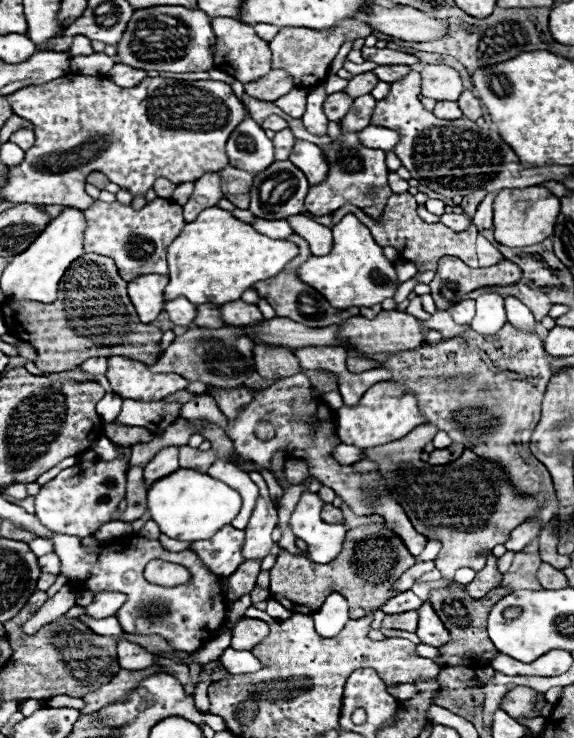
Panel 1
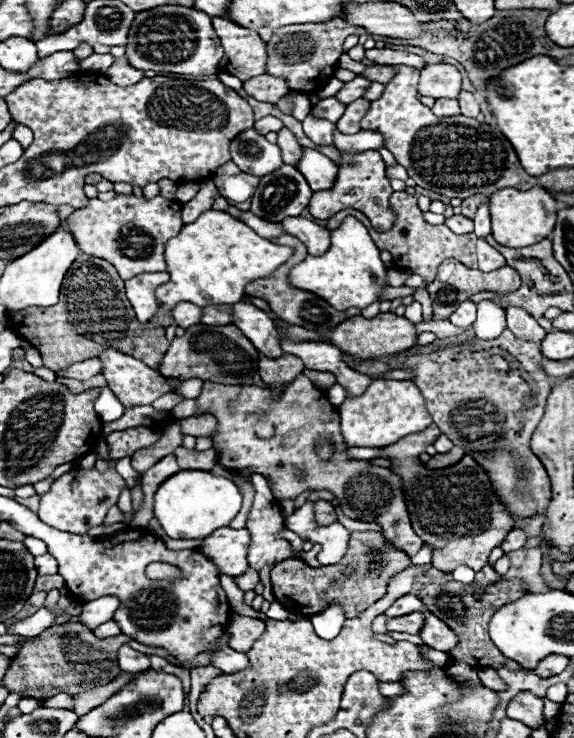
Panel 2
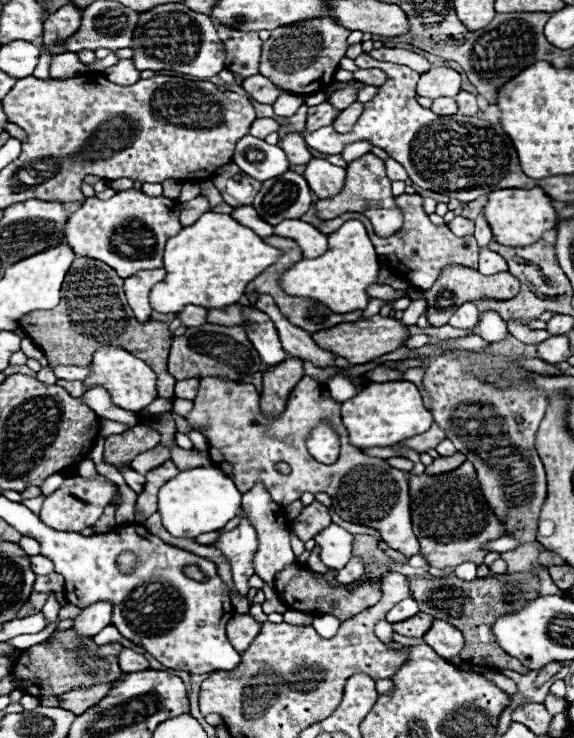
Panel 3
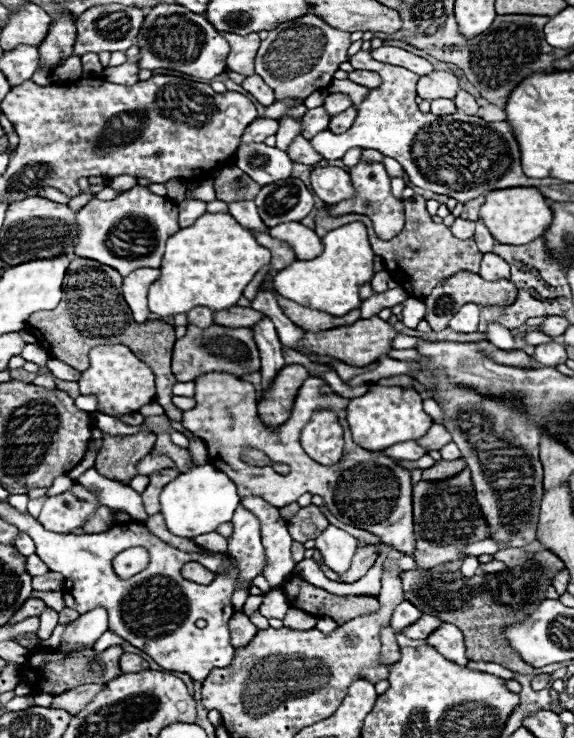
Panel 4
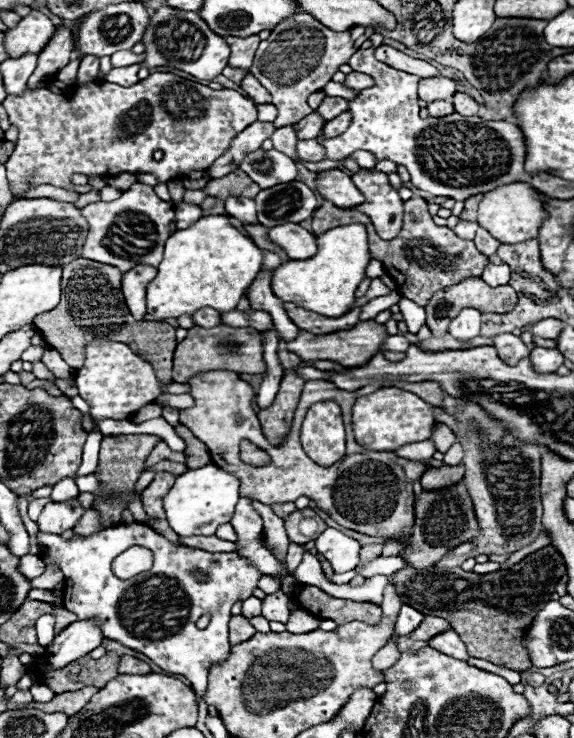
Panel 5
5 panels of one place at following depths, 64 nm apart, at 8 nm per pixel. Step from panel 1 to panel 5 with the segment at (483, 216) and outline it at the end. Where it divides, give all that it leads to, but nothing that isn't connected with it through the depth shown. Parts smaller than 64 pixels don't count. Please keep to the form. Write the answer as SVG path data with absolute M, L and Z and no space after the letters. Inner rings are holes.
M478 228L476 238L474 238L474 244L476 244L476 248L478 248L484 256L494 256L494 254L496 254L496 248L500 246L500 242L496 242L484 228Z

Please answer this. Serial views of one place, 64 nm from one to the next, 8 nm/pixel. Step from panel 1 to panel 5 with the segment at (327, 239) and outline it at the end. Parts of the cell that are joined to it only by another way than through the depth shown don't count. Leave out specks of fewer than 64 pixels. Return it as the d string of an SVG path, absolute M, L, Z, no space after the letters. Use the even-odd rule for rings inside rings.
M282 224L276 228L270 228L268 238L286 250L290 260L306 260L312 254L318 252L316 236L302 228L300 224Z

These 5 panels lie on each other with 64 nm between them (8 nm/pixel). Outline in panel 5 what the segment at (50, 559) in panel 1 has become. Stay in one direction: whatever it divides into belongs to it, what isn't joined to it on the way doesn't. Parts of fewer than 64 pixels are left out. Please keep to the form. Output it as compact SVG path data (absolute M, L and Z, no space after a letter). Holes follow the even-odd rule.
M28 554L28 556L22 556L22 558L20 558L20 572L22 572L28 580L40 576L40 574L44 572L44 568L46 568L46 564L44 564L38 556L34 556L34 554Z

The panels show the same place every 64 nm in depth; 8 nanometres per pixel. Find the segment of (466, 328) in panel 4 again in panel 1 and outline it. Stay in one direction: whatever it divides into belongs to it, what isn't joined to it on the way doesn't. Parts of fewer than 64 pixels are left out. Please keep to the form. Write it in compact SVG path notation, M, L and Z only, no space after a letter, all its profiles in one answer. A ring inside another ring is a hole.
M462 300L456 306L452 306L450 310L454 322L458 324L470 324L472 316L474 316L474 300Z

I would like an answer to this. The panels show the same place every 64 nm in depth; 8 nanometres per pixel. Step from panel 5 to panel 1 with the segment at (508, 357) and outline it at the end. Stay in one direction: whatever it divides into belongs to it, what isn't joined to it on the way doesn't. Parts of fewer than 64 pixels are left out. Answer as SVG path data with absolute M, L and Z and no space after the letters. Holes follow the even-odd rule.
M488 292L476 298L476 316L472 320L472 330L480 334L496 334L506 322L504 298L500 294Z

